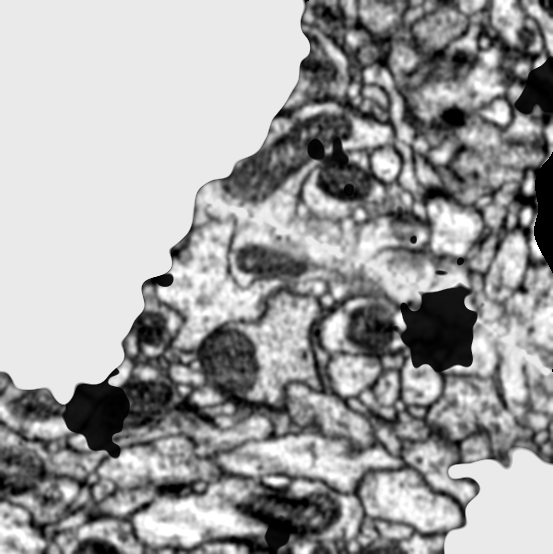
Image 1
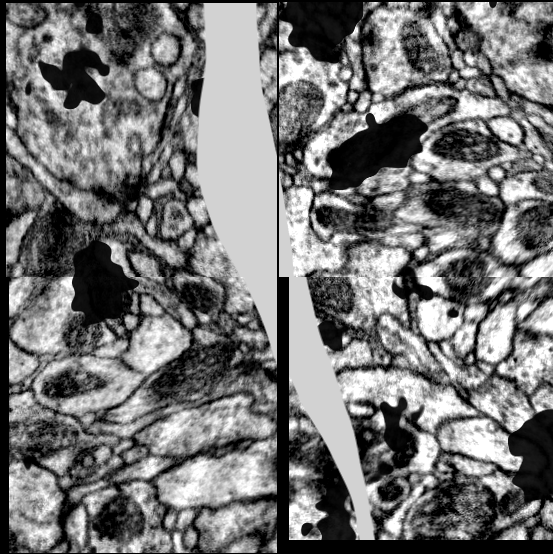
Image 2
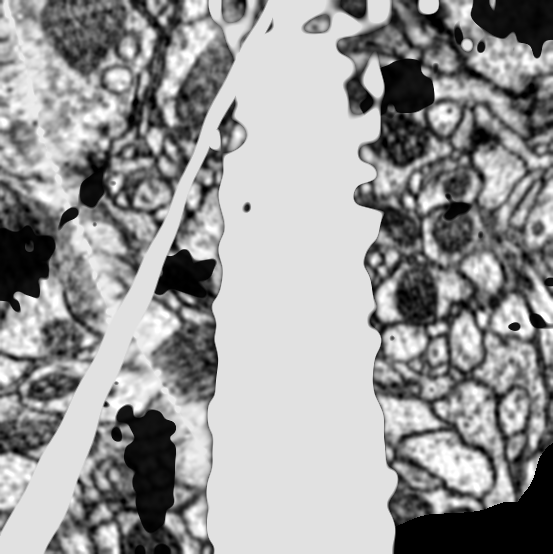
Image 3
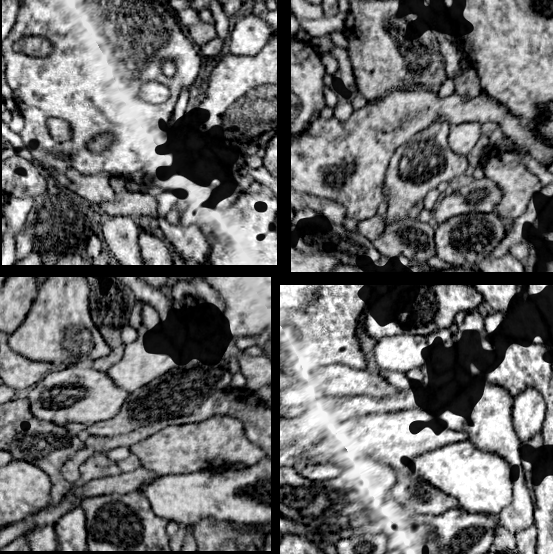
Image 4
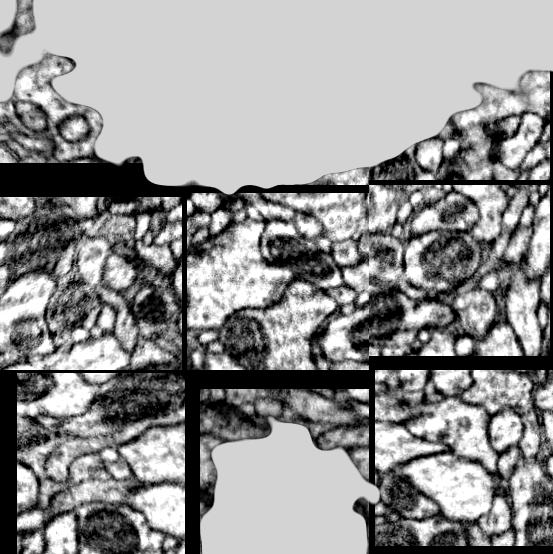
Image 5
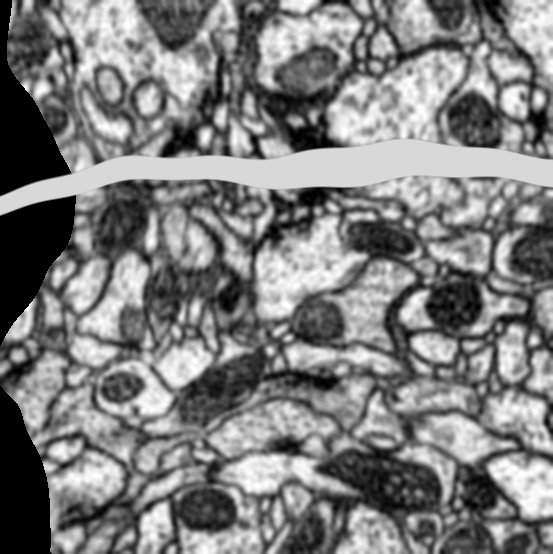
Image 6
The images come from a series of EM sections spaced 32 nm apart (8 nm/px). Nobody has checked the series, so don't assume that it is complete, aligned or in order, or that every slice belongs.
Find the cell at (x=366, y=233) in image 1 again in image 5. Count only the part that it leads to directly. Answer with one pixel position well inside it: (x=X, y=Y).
(x=454, y=211)

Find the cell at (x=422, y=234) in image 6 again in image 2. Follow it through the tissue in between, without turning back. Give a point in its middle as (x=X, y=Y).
(x=386, y=202)

